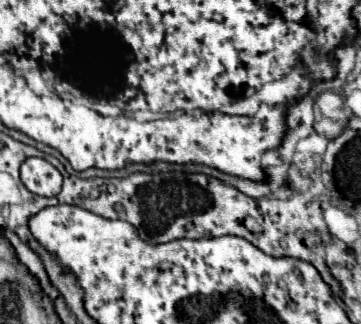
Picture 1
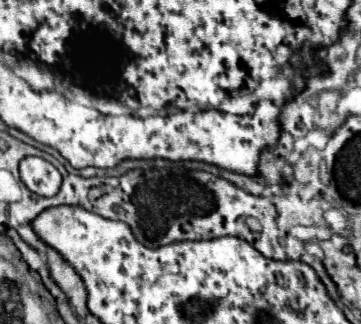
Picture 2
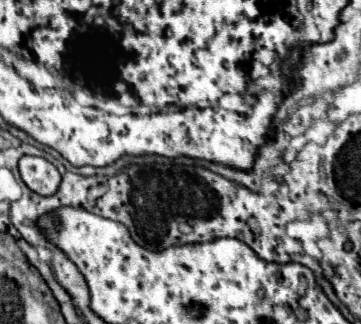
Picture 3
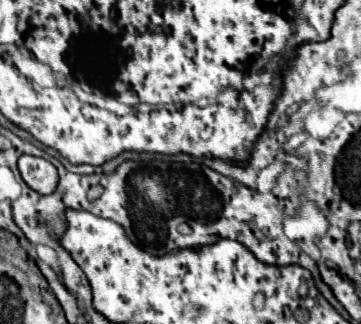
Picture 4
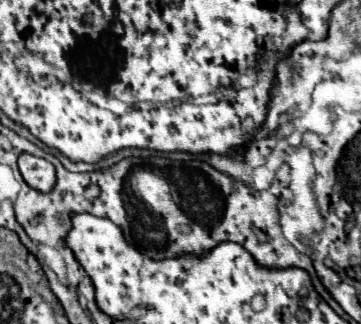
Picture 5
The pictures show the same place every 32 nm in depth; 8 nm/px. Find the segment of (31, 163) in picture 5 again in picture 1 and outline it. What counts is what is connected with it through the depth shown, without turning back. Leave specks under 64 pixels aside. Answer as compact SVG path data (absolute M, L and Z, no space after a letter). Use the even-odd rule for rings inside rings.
M28 158L20 168L20 178L38 196L56 196L62 188L62 174L42 158Z

